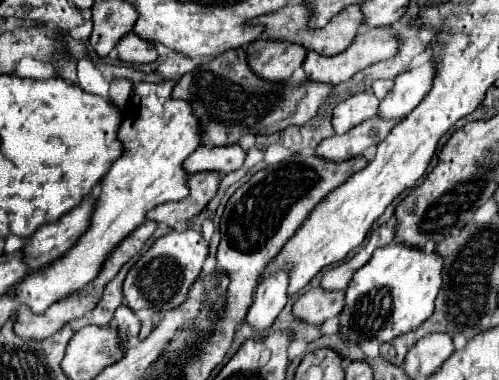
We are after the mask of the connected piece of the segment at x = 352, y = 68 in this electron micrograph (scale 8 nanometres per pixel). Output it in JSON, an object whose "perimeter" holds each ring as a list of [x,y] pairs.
{"perimeter":[[[360,28],[354,42],[344,52],[340,52],[336,56],[320,56],[316,52],[308,52],[302,68],[304,68],[304,72],[308,74],[310,80],[336,86],[340,82],[350,80],[358,70],[362,70],[362,68],[366,68],[370,64],[376,64],[380,60],[392,58],[396,54],[396,50],[398,50],[398,44],[400,42],[396,40],[396,36],[394,36],[394,32],[390,28],[380,28],[380,30],[378,28]]]}

